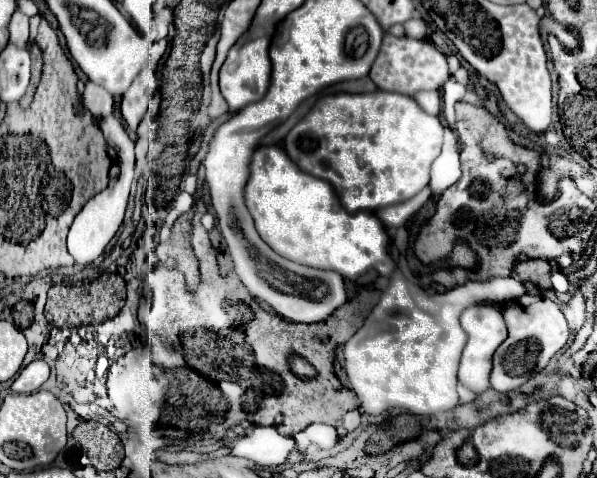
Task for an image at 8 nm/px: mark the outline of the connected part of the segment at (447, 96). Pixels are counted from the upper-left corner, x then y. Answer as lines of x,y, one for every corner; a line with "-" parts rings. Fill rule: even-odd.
450,78
444,88
442,88
442,100
444,100
444,106
442,106
442,112
444,112
444,118
448,122
450,128
454,128
454,104
466,94
466,88
462,84
458,84
454,78

